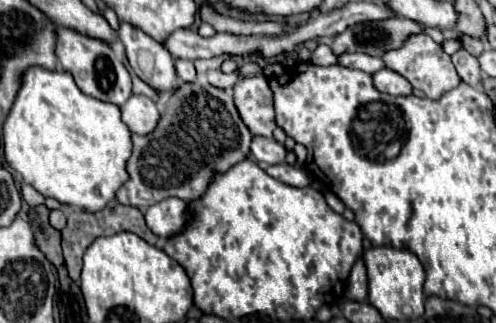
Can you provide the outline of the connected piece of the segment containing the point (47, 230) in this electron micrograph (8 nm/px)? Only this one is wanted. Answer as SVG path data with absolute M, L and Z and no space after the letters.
M45 205L29 207L29 213L23 213L23 217L31 223L31 229L33 229L33 235L35 235L35 243L43 251L43 255L47 255L47 259L55 267L61 267L63 265L61 235L47 221L47 217L49 217L47 215L47 207Z

